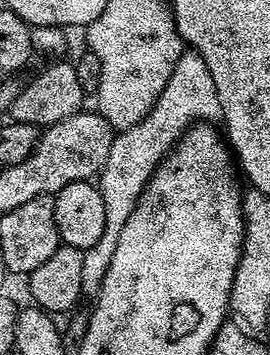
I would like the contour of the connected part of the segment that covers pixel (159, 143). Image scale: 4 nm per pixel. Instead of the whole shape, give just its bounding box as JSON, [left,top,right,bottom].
[82,48,221,296]

